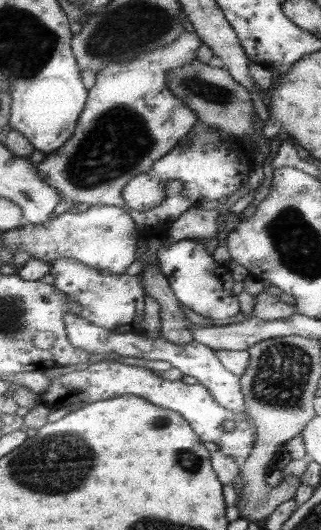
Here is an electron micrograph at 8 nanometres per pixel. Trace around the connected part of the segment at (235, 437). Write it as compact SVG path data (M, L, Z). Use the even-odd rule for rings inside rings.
M102 360L83 370L73 370L68 374L55 377L51 385L50 389L42 394L42 403L53 409L67 407L73 412L83 409L87 403L113 399L113 397L121 397L127 393L151 399L151 403L159 407L166 407L180 413L191 424L191 427L194 427L195 433L203 442L216 443L223 453L234 457L240 466L246 462L256 445L258 428L254 420L250 416L247 417L247 411L235 413L219 405L209 388L199 382L187 384L181 380L169 381L163 379L157 371L145 367ZM227 420L236 423L235 431L225 431L224 423Z

